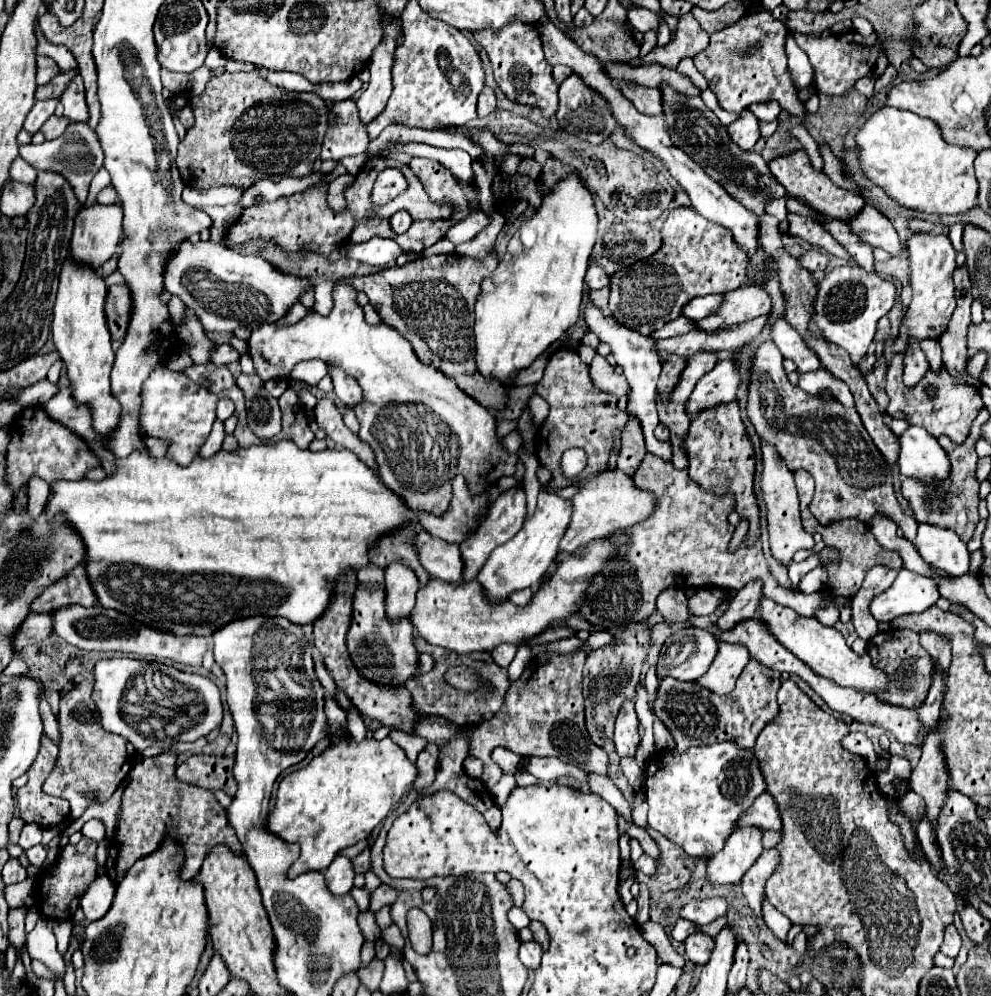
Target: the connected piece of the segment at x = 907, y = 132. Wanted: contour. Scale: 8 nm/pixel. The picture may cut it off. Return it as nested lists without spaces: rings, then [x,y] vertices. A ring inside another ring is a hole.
[[[881,107],[859,127],[855,143],[863,175],[901,207],[937,215],[959,215],[975,207],[975,151],[945,143],[937,125],[929,119],[921,119],[911,111]]]

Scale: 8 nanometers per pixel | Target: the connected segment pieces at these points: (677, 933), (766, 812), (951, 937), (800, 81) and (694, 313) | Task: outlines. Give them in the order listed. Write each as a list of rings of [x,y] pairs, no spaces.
[[[679,919],[679,921],[675,923],[671,935],[673,935],[675,941],[683,941],[685,937],[689,937],[689,935],[695,933],[695,931],[699,931],[699,927],[693,927],[693,923],[685,923],[685,919]]]
[[[763,793],[759,795],[753,805],[739,815],[737,829],[741,827],[757,827],[761,831],[779,831],[781,829],[781,817],[777,815],[777,805],[773,803],[771,795]]]
[[[949,925],[945,929],[945,935],[943,935],[943,943],[941,943],[941,953],[949,955],[949,957],[955,957],[957,951],[959,951],[959,945],[961,945],[961,937],[957,933],[957,929],[953,925]]]
[[[787,35],[787,55],[789,55],[789,71],[797,89],[805,89],[813,83],[815,71],[811,67],[808,56],[799,48],[793,35]]]
[[[723,295],[695,297],[695,299],[691,299],[691,301],[683,307],[681,315],[687,317],[687,319],[701,319],[701,317],[705,317],[705,315],[711,315],[713,309],[717,309],[717,307],[721,305],[721,299],[723,299]]]

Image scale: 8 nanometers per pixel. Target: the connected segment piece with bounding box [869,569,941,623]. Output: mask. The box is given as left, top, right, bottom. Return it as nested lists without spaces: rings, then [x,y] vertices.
[[[901,569],[895,583],[873,597],[869,611],[879,623],[891,623],[895,617],[905,613],[921,613],[935,605],[939,599],[937,583],[929,577],[917,575],[909,569]]]

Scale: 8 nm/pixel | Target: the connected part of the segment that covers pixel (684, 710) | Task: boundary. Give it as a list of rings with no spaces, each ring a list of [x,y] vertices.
[[[749,661],[739,675],[735,689],[725,695],[725,699],[709,691],[701,691],[695,683],[681,683],[677,679],[665,677],[659,685],[653,711],[665,723],[665,727],[669,727],[679,753],[685,753],[693,745],[711,745],[715,741],[733,741],[739,749],[753,749],[759,733],[779,713],[775,699],[781,685],[779,677],[781,673],[769,671],[761,667],[761,663]]]

